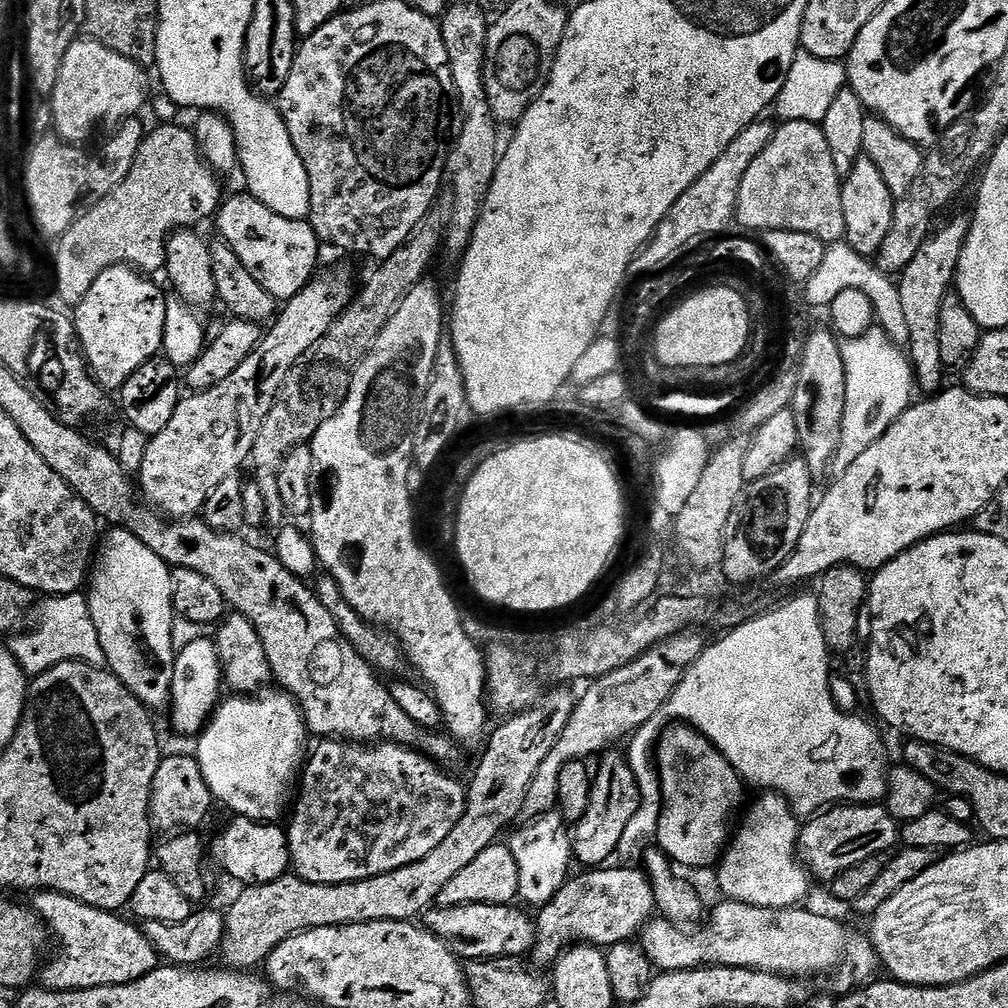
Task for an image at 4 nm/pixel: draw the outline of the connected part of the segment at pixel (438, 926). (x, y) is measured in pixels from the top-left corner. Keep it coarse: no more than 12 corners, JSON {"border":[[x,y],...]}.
{"border":[[510,904],[436,906],[426,924],[464,958],[524,958],[536,925]]}

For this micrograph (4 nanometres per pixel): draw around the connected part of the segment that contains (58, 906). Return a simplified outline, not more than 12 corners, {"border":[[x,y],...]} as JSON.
{"border":[[67,892],[34,907],[60,943],[48,990],[129,984],[158,967],[147,931]]}

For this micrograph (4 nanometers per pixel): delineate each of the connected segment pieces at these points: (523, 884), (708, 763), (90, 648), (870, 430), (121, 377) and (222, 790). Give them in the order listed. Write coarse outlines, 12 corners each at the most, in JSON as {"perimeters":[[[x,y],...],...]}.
{"perimeters":[[[556,814],[507,837],[519,899],[552,901],[570,878],[572,836]],[[699,730],[659,733],[659,851],[708,868],[746,784]],[[87,595],[48,596],[36,628],[10,640],[29,677],[108,659]],[[884,331],[841,343],[840,475],[912,404],[914,371]],[[107,268],[75,309],[97,383],[123,389],[164,347],[169,301]],[[284,690],[225,699],[194,755],[232,814],[279,821],[306,760]]]}

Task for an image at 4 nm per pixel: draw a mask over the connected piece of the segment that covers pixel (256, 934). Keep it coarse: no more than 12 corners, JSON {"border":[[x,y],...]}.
{"border":[[577,693],[491,729],[468,809],[426,858],[349,884],[295,874],[227,909],[218,951],[252,970],[307,928],[411,920],[521,819]]}

